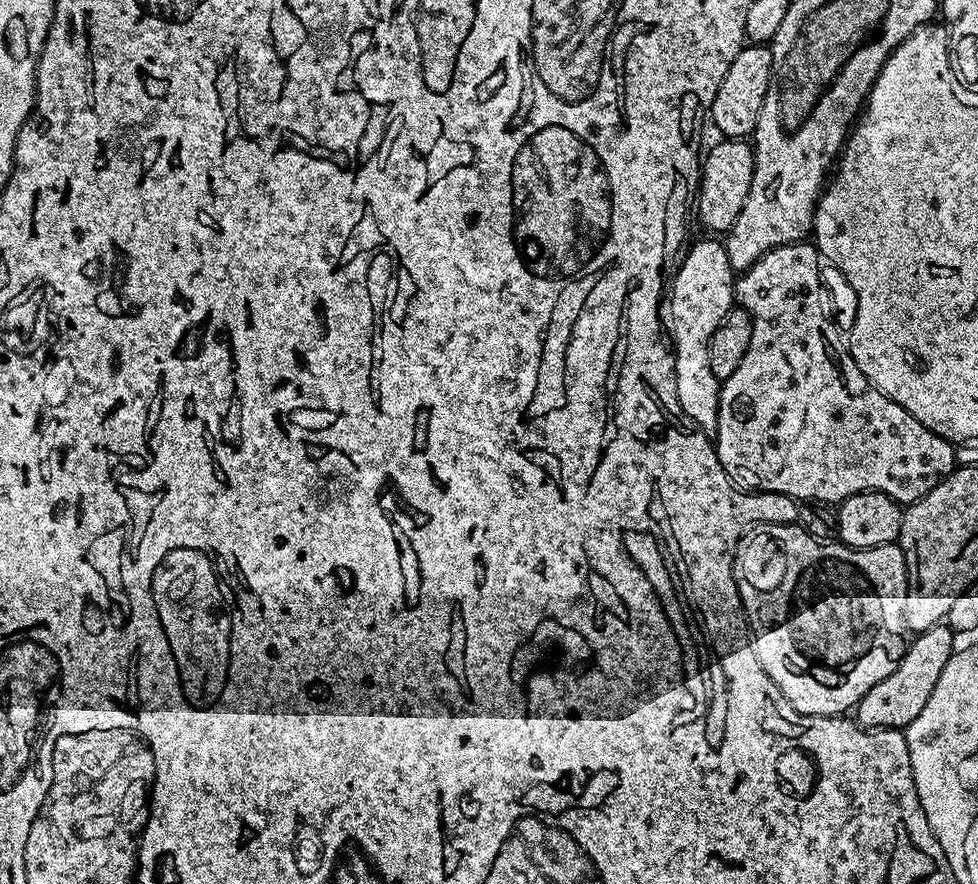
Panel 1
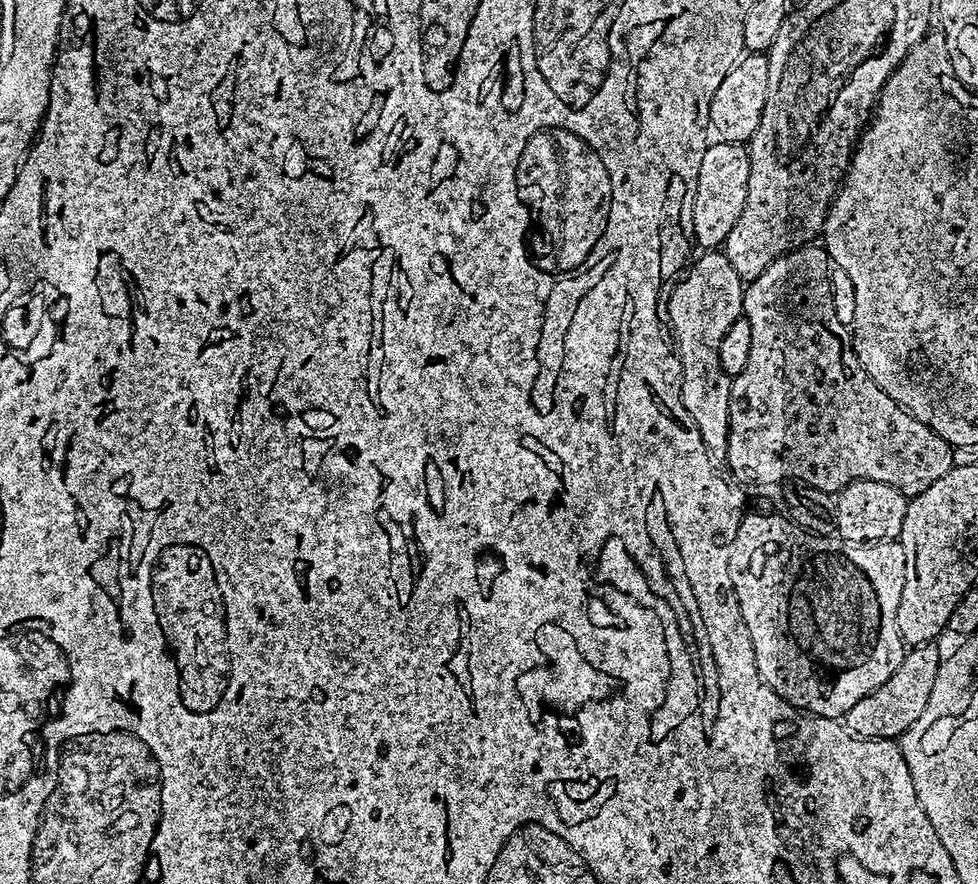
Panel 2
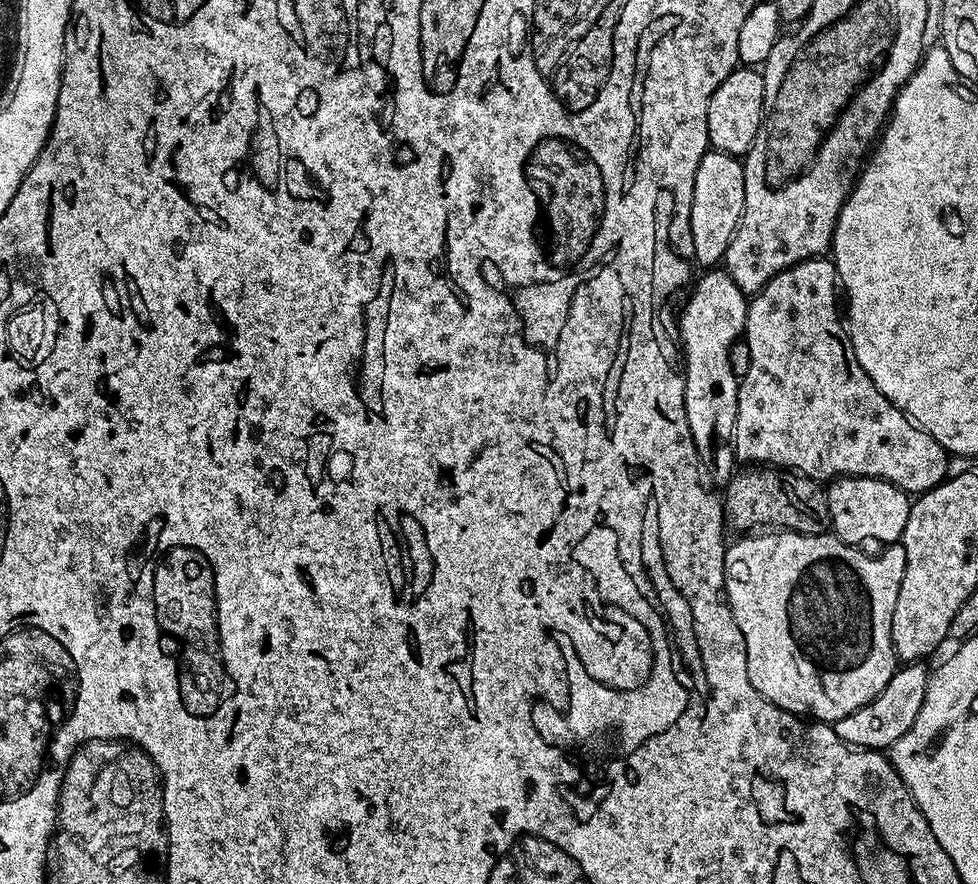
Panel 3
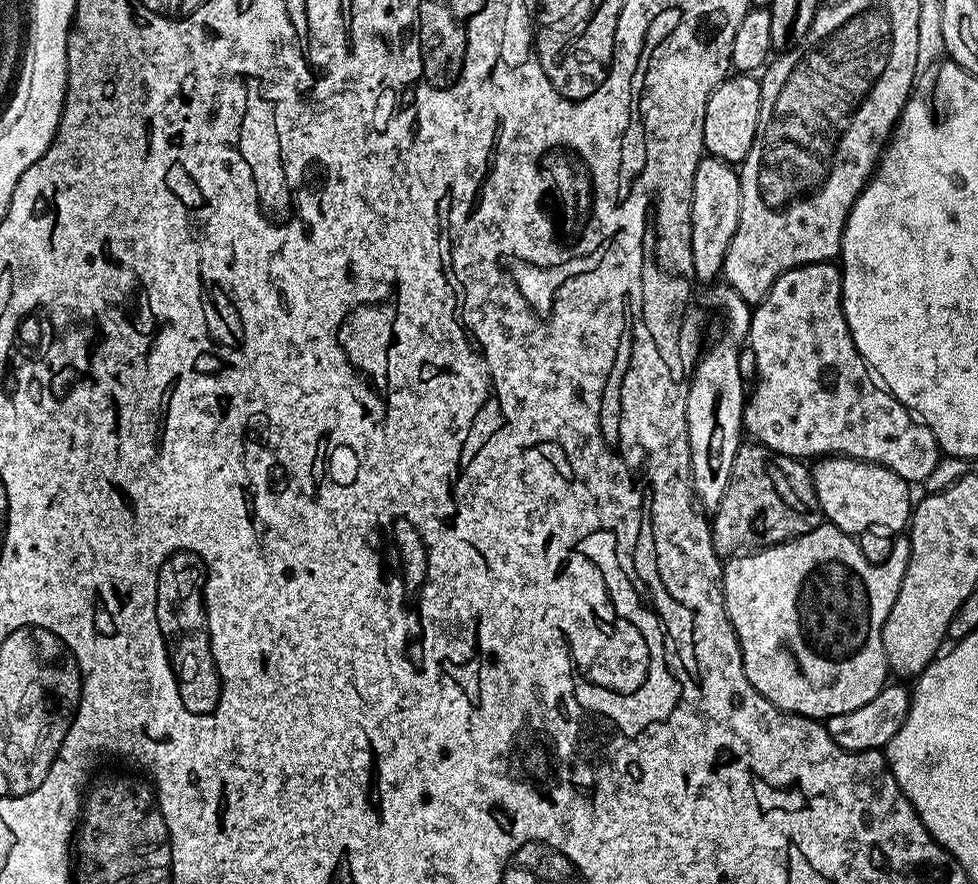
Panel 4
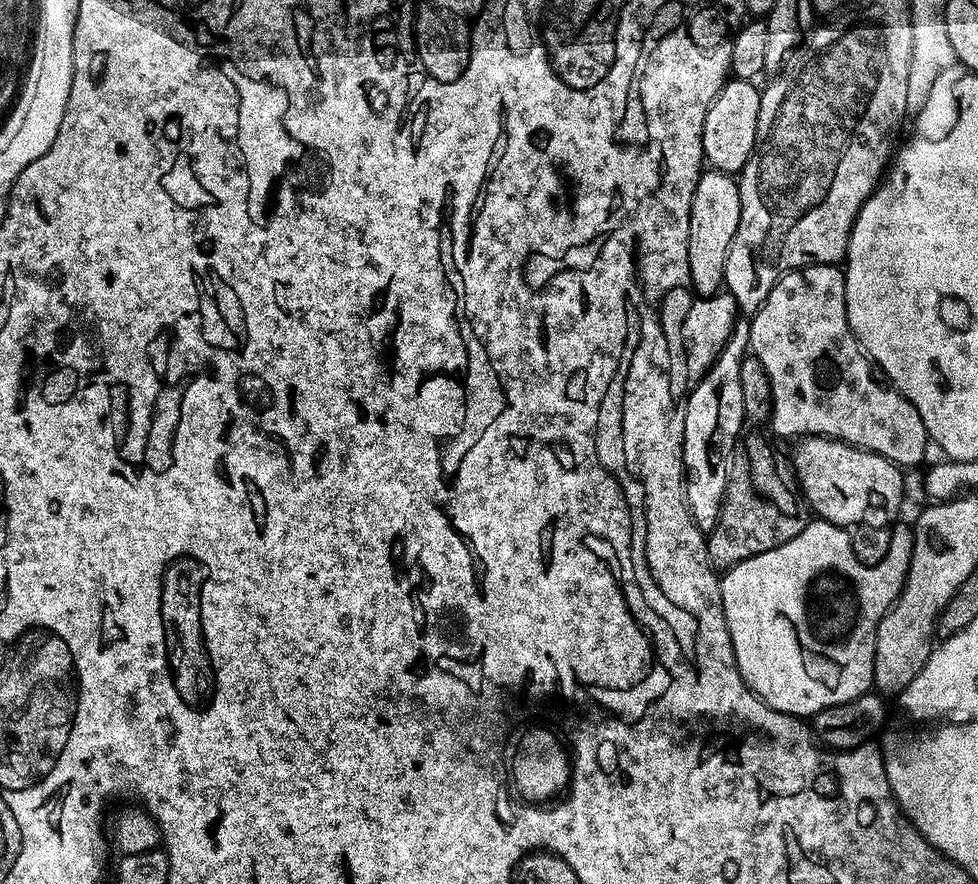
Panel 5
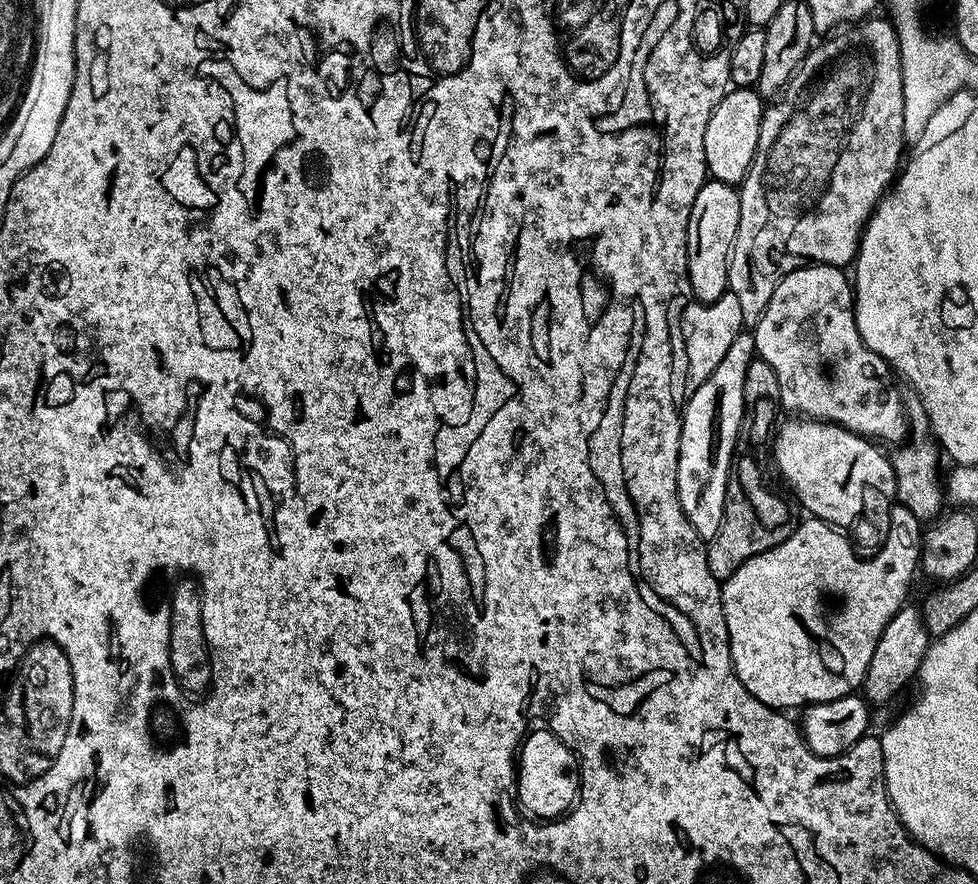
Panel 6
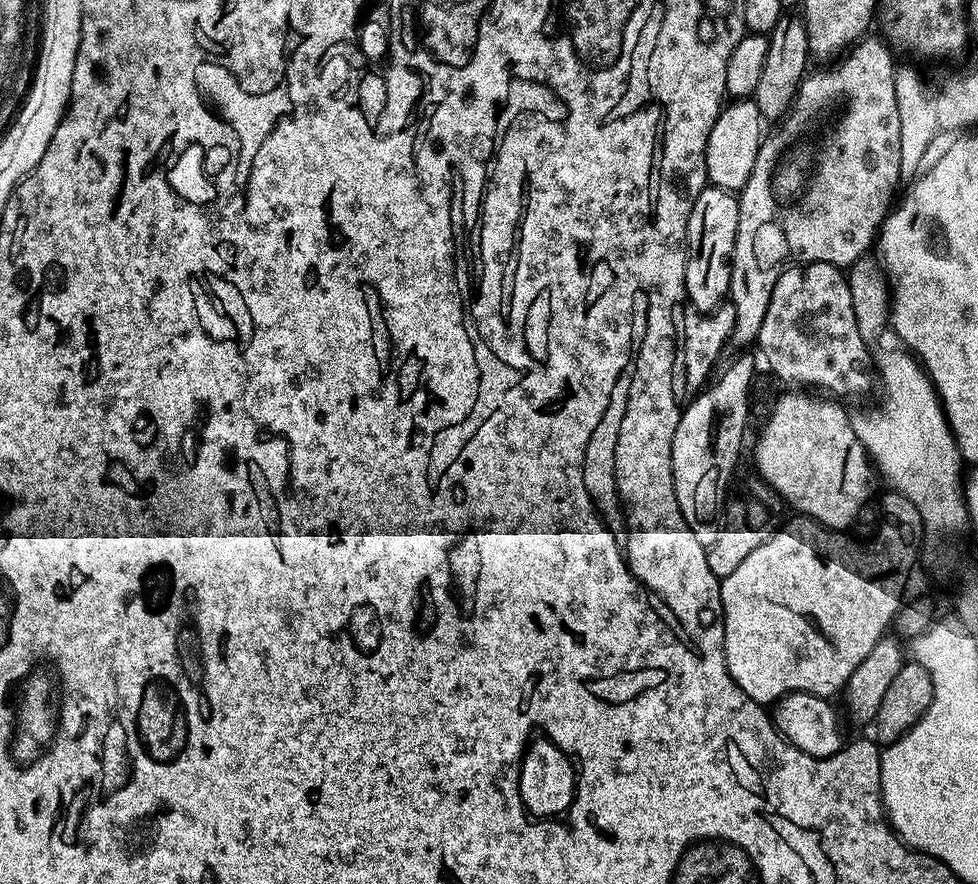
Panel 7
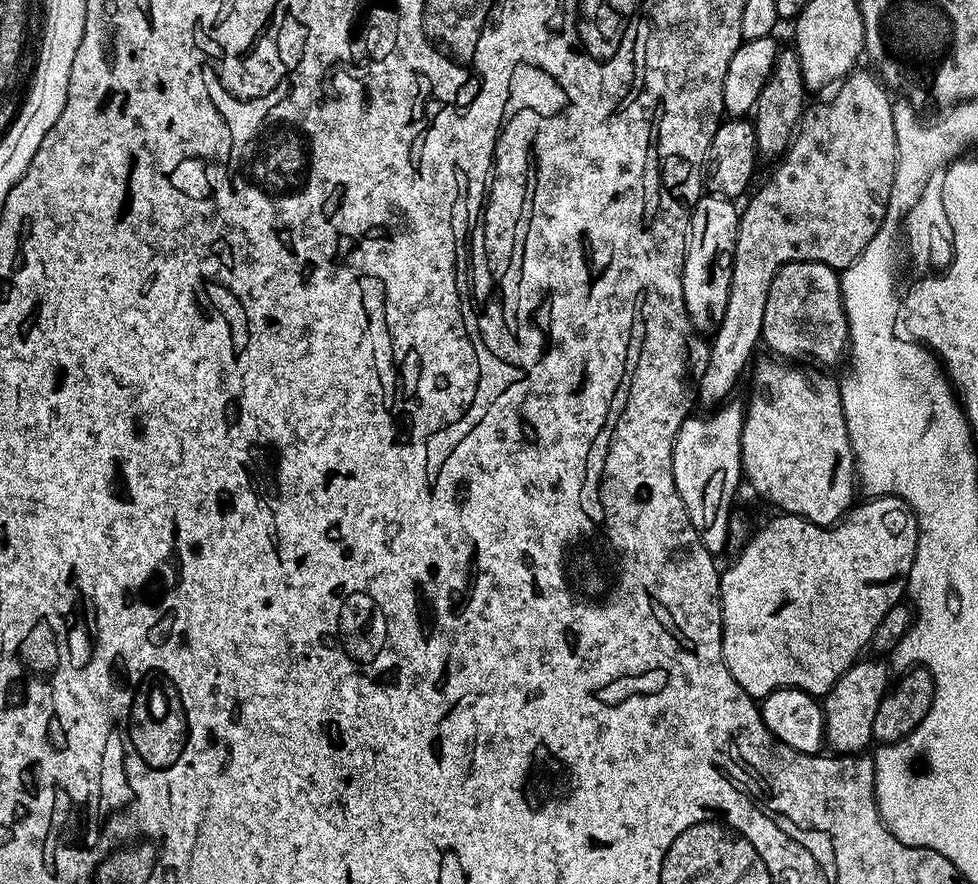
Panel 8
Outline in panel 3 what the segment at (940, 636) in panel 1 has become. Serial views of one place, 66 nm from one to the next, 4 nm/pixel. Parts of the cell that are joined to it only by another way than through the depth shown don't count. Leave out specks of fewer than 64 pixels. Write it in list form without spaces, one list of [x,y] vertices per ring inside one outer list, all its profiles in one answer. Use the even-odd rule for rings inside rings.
[[[908,662],[897,667],[888,685],[871,702],[854,710],[854,714],[846,714],[846,718],[838,718],[834,730],[844,745],[861,750],[891,749],[892,744],[914,726],[914,718],[918,718],[918,710],[922,710],[930,675],[929,669],[924,667],[920,662]]]

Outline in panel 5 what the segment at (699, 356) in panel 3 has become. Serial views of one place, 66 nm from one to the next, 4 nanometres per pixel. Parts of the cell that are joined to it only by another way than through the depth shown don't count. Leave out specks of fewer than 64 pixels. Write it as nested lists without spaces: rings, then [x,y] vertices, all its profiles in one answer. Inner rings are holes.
[[[737,319],[724,349],[695,388],[689,392],[683,405],[684,497],[688,499],[692,521],[705,534],[712,531],[720,517],[728,477],[728,459],[732,456],[732,448],[745,427],[743,424],[746,401],[742,394],[742,373],[744,358],[750,352],[749,327],[747,319]]]

